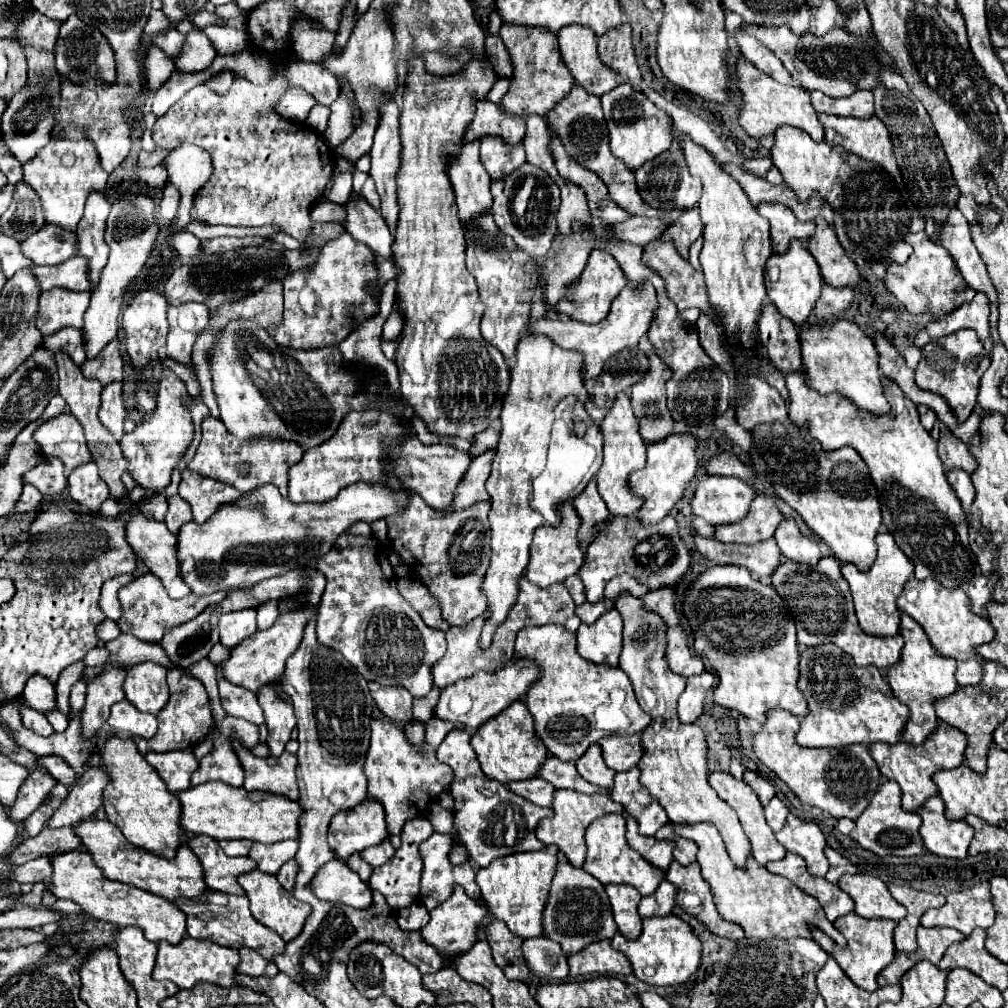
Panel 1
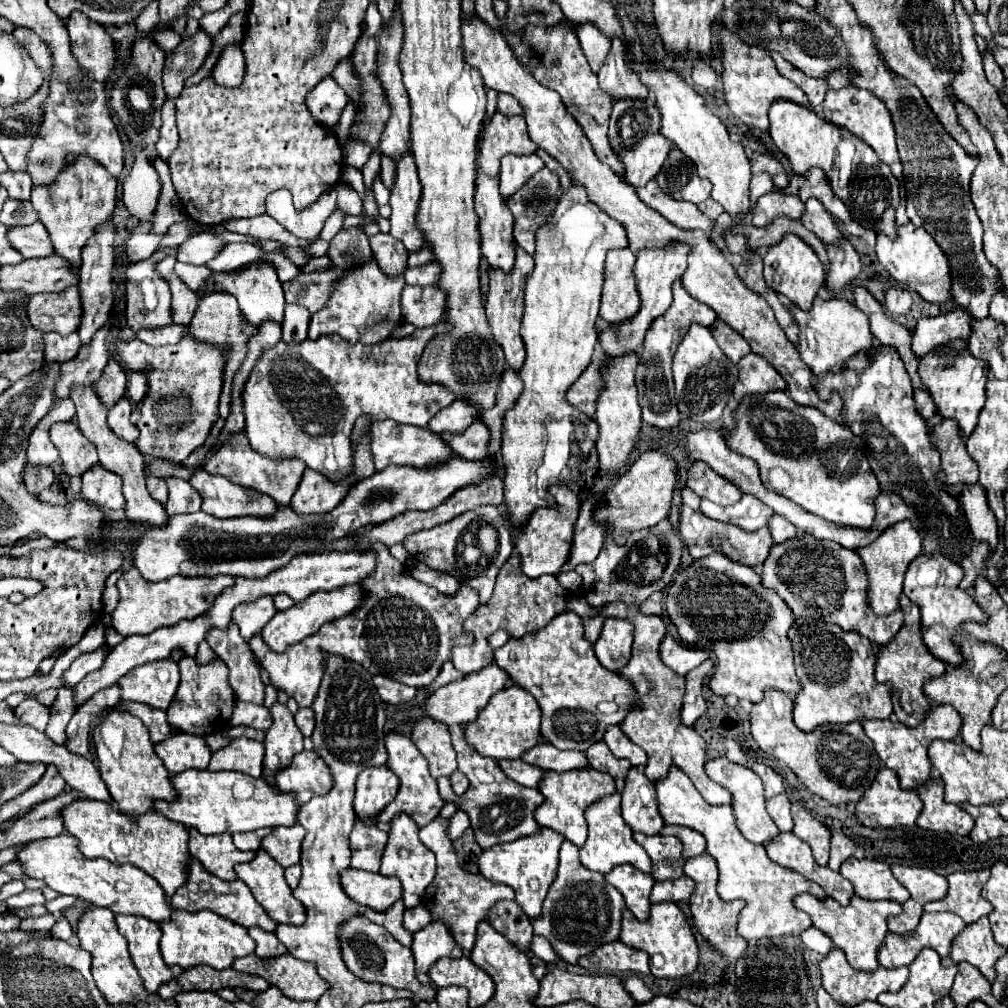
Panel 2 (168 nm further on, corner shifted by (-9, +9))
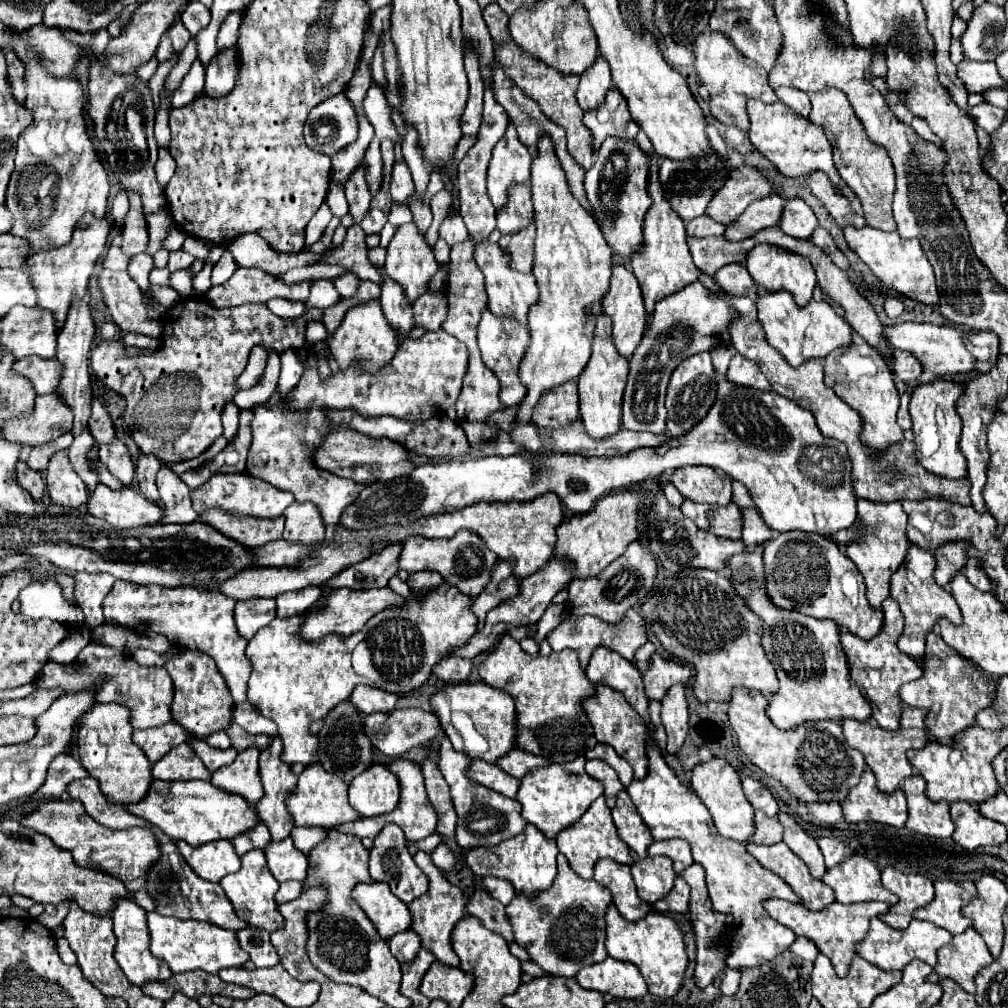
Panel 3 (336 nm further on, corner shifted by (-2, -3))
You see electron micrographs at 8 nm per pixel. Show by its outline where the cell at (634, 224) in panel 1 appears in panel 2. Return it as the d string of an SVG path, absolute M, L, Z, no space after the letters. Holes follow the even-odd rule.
M573 186L569 192L561 192L559 204L553 210L551 220L537 230L535 240L535 270L525 278L525 312L521 320L521 338L527 348L525 364L519 370L523 380L523 392L515 406L509 408L509 412L505 414L501 448L505 466L503 492L507 504L507 518L513 530L521 530L533 510L547 506L545 496L549 492L549 486L575 482L573 476L579 474L579 464L587 460L591 450L595 450L599 432L597 422L567 404L567 390L589 366L595 352L595 318L599 312L599 298L603 288L605 254L611 248L627 248L629 244L625 228L617 224L617 220L601 212L593 202L589 202L583 186Z

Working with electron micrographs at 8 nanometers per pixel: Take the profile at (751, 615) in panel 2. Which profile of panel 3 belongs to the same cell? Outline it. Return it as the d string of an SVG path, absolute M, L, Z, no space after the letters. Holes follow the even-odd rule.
M684 568L682 572L678 572L678 576L666 576L664 580L656 582L654 590L650 592L650 598L640 604L640 612L668 654L688 664L692 662L696 670L692 692L702 704L706 704L708 700L728 702L730 692L736 684L760 690L762 694L776 692L778 678L776 678L774 666L770 664L770 660L766 658L760 646L762 622L744 604L744 600L734 594L730 580L722 572L702 570L702 568Z

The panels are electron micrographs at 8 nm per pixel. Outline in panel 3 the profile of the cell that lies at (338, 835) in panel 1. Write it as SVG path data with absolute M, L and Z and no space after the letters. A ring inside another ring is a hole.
M372 764L350 782L350 806L362 816L388 814L398 806L400 782L386 764Z

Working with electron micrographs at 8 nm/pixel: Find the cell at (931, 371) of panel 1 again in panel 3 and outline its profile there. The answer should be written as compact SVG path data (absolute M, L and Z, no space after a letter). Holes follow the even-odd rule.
M934 380L930 384L922 384L914 388L910 400L910 418L912 418L912 432L916 444L916 462L924 466L930 474L944 476L944 478L966 478L966 458L958 448L962 420L954 410L956 400L960 398L962 388L948 380Z

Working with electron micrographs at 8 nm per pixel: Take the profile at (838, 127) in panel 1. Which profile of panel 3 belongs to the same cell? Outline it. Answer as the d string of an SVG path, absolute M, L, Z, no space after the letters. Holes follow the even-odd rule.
M824 88L822 92L810 92L808 94L812 100L812 112L810 112L810 122L822 126L826 132L832 148L834 148L834 158L838 166L838 174L842 180L848 184L848 188L858 196L862 208L864 208L864 218L868 226L878 228L878 230L896 230L896 222L892 218L892 196L894 196L894 168L890 164L890 158L886 156L884 148L878 148L870 138L866 136L862 122L854 114L852 104L848 102L844 92L838 92L838 88Z

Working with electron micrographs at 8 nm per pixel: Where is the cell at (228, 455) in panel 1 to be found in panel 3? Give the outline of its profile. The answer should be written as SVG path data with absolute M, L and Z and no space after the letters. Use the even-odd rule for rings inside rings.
M214 474L206 484L190 492L192 504L198 516L202 516L206 510L218 508L222 512L230 512L234 516L254 516L254 518L276 518L282 516L284 510L294 502L294 496L290 492L282 492L254 476L246 474Z

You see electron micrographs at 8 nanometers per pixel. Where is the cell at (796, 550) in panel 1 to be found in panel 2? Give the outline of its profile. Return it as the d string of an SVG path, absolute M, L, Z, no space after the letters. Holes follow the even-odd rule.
M773 516L773 520L769 520L769 530L777 544L797 538L797 528L789 524L789 520L785 520L783 516Z

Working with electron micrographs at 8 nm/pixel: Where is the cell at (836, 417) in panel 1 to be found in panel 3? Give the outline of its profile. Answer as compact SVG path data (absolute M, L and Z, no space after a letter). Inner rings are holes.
M850 344L846 350L838 348L830 352L824 358L824 384L832 388L838 398L842 398L846 404L850 404L854 410L860 412L864 420L864 432L862 432L862 442L870 444L868 448L880 452L886 450L890 444L900 442L902 430L896 424L896 410L900 404L898 390L892 380L890 366L878 356L876 348L870 344Z

